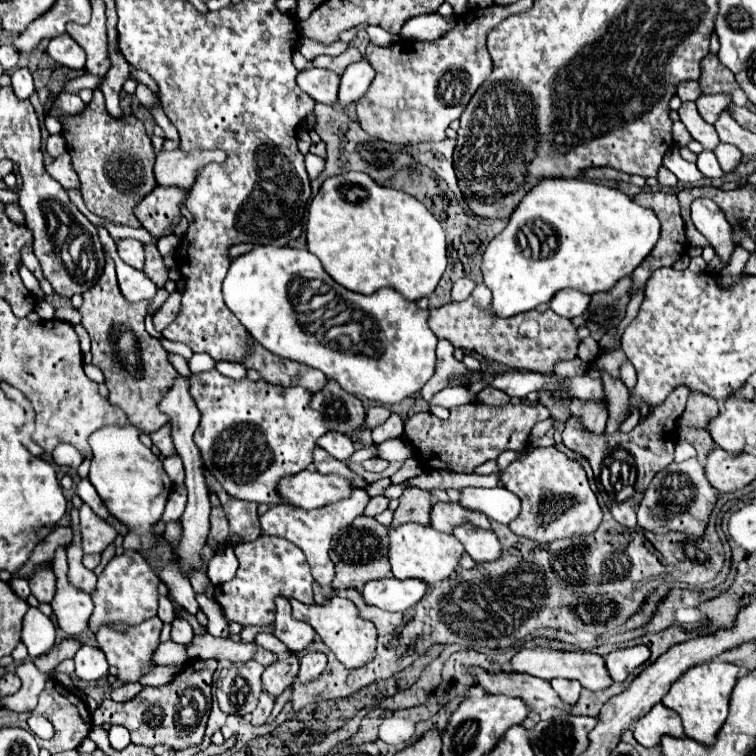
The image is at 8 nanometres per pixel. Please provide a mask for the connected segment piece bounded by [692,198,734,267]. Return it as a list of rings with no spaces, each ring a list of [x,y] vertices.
[[[698,198],[692,202],[692,220],[700,234],[712,240],[718,257],[727,265],[734,250],[732,226],[728,224],[722,208],[708,198]]]

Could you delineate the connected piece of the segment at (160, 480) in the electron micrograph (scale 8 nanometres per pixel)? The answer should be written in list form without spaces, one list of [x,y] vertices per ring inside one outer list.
[[[124,424],[124,426],[108,426],[108,428],[100,428],[90,436],[90,446],[94,450],[94,458],[92,458],[92,466],[90,466],[90,474],[88,480],[92,482],[92,486],[96,488],[96,492],[100,494],[102,502],[106,504],[108,512],[126,526],[128,534],[124,536],[124,550],[134,550],[134,552],[148,552],[150,548],[158,546],[162,540],[162,534],[154,534],[154,524],[162,518],[164,514],[164,506],[168,502],[168,496],[174,488],[174,484],[168,480],[168,474],[162,468],[162,460],[140,442],[140,430],[132,424]]]

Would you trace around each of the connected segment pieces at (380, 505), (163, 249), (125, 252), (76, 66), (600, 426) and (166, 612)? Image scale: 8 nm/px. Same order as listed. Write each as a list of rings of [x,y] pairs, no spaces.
[[[376,496],[376,498],[372,498],[370,504],[366,506],[366,512],[364,512],[364,514],[366,514],[366,516],[378,516],[380,512],[384,512],[384,510],[388,508],[388,502],[390,502],[390,500],[388,500],[386,496]]]
[[[175,234],[164,236],[157,241],[157,248],[162,256],[174,253],[179,246],[180,238]]]
[[[126,238],[126,240],[120,240],[118,244],[118,254],[120,258],[134,266],[136,270],[142,270],[144,268],[144,244],[138,242],[138,240],[132,240],[132,238]]]
[[[56,36],[48,44],[48,54],[70,70],[84,70],[84,50],[68,36]]]
[[[572,400],[568,404],[568,416],[576,416],[584,428],[592,434],[602,434],[608,420],[608,408],[604,408],[604,402],[580,402]]]
[[[160,596],[158,618],[160,618],[164,624],[172,624],[172,620],[176,618],[176,616],[174,616],[174,606],[172,606],[172,602],[170,602],[166,596]]]

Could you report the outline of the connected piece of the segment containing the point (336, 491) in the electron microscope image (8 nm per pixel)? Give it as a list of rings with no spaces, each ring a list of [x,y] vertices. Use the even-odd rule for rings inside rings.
[[[304,470],[280,482],[280,494],[284,496],[284,500],[292,502],[292,506],[300,506],[306,510],[344,500],[350,496],[352,488],[352,482],[344,480],[342,476],[320,474],[310,470]]]

